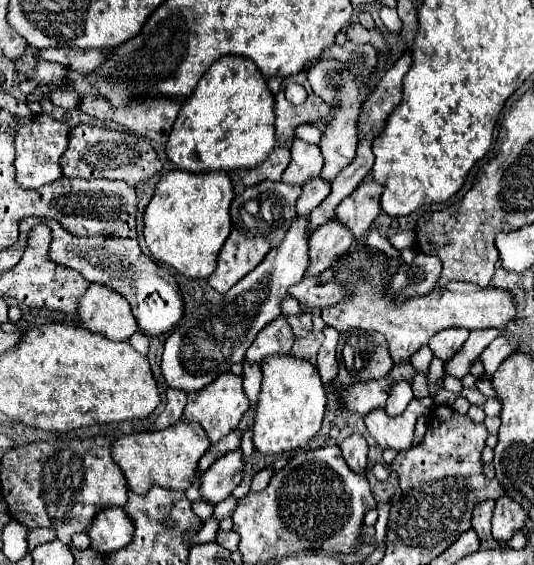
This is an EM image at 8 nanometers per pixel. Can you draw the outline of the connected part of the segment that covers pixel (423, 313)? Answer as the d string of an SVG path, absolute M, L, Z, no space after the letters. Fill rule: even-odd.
M354 243L346 257L340 257L332 269L338 269L340 281L350 281L354 285L354 295L338 305L322 309L322 319L326 325L336 327L338 331L346 331L348 327L360 327L366 331L382 333L388 341L388 351L394 361L410 359L420 347L428 345L430 337L442 329L462 327L468 331L478 329L502 329L506 323L514 321L518 307L514 303L514 295L510 291L498 291L498 287L478 287L462 281L452 281L442 289L442 295L434 291L424 297L414 297L406 303L390 301L384 297L382 267L386 267L388 257L380 251L366 247L364 243Z

